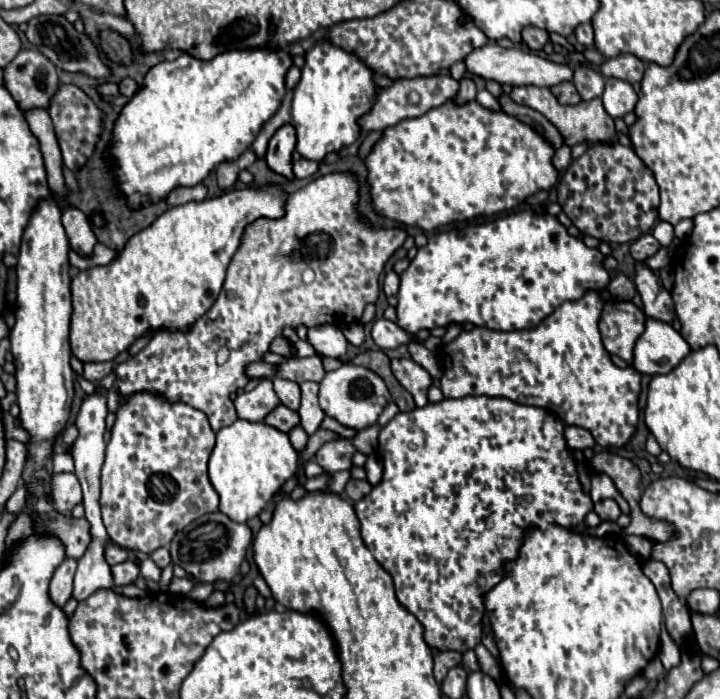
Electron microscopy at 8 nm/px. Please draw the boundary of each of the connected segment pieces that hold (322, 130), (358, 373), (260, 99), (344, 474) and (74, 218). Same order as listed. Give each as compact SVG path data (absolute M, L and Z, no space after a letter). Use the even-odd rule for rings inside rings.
M329 39L311 45L305 53L305 67L301 69L301 81L293 97L297 151L305 159L323 161L329 153L337 153L359 139L359 119L373 109L381 91L373 75L373 69L355 53L333 45Z
M341 365L339 369L325 373L325 377L319 385L321 385L319 403L321 403L321 409L325 411L325 415L337 419L339 423L343 423L347 427L359 429L359 431L371 427L379 419L385 405L389 403L389 391L387 391L383 379L365 367Z
M259 49L259 51L225 51L223 55L217 55L217 57L211 59L211 61L199 61L199 59L191 57L191 55L183 55L183 53L181 53L179 59L175 59L175 61L163 61L163 63L159 63L157 67L153 67L153 69L145 75L145 85L135 93L133 101L123 107L123 111L121 111L117 123L115 123L115 131L113 131L115 143L113 143L111 149L109 149L111 155L113 155L115 161L117 161L115 173L117 173L119 181L121 181L121 191L127 195L129 203L131 203L133 207L141 207L141 205L147 205L147 203L151 203L151 201L159 201L159 199L167 197L169 191L171 191L171 187L179 187L179 185L191 187L191 185L195 185L195 183L201 183L201 181L209 175L209 171L211 171L215 165L219 165L223 159L235 159L235 155L241 155L247 147L251 147L251 143L253 143L253 139L257 137L257 133L259 133L259 129L263 127L263 123L265 123L269 117L273 117L275 111L277 111L279 105L281 105L281 99L283 99L283 95L285 95L285 73L287 73L289 67L291 67L291 57L287 55L287 51L267 51L267 49ZM157 107L163 107L163 113L161 113L159 117L157 117Z
M339 471L339 473L333 473L331 475L331 483L329 483L329 491L335 491L335 493L343 493L345 491L345 485L347 481L351 479L351 471Z
M67 205L67 207L63 207L63 227L71 241L71 249L81 257L91 257L93 249L97 245L97 237L93 233L87 217L79 209Z

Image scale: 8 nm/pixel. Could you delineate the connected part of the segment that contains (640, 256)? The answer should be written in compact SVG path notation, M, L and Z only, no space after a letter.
M647 233L631 243L631 255L635 261L645 261L645 259L653 257L659 251L659 247L661 247L659 241L651 233Z

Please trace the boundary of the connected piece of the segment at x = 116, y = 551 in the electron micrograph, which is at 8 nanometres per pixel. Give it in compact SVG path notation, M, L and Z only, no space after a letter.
M111 545L107 547L107 563L109 565L117 565L117 563L123 563L129 559L129 553L117 545Z

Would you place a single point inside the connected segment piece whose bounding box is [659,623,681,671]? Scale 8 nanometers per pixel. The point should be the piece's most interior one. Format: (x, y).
(669, 654)

